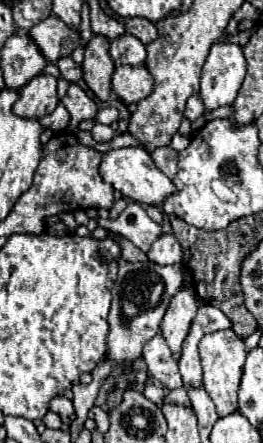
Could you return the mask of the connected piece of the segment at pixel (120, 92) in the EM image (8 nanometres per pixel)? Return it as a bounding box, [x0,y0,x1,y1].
[111,66,153,106]

